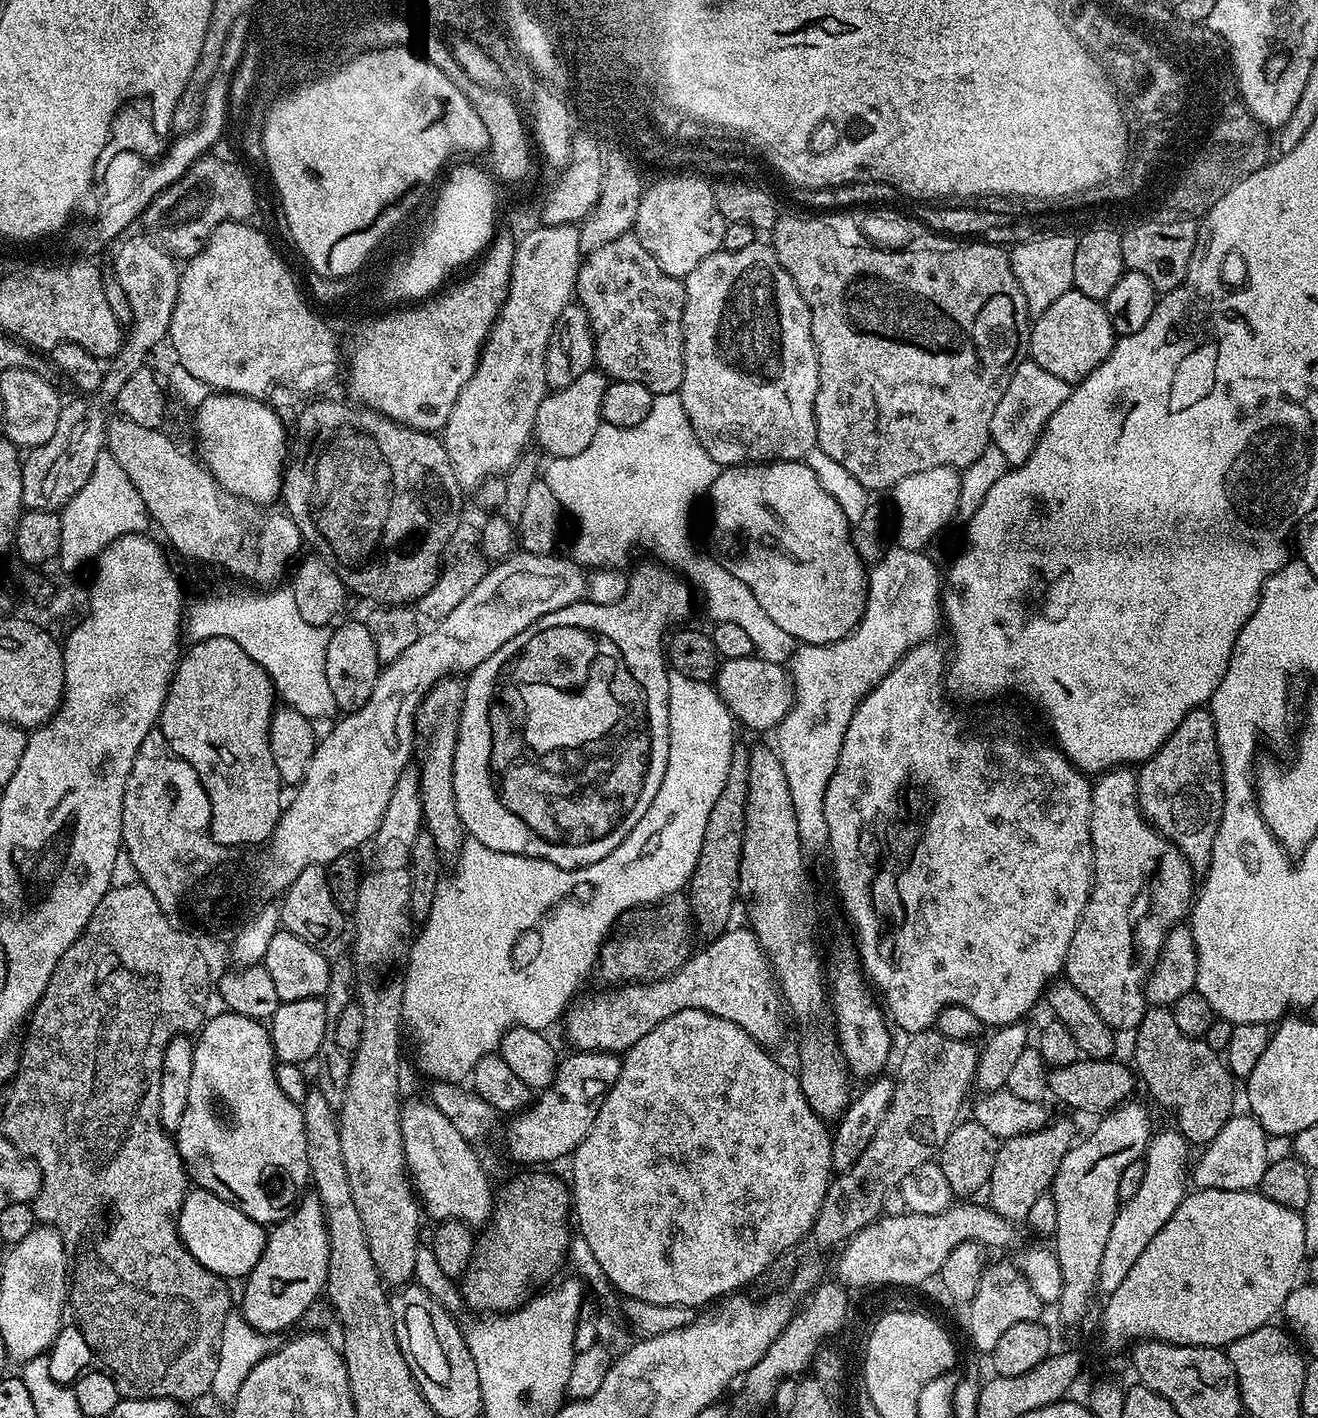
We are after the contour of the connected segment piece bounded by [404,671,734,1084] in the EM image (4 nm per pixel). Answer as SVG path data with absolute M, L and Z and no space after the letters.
M669 671L668 674L668 761L666 774L662 778L662 786L658 794L654 794L654 802L650 802L650 810L642 814L638 826L626 834L626 838L606 858L594 862L585 868L559 868L545 860L536 860L532 856L515 856L498 850L490 850L482 846L482 842L471 838L463 841L462 847L455 857L456 869L452 877L443 881L442 887L436 893L434 906L430 910L430 918L422 921L421 930L411 941L408 962L404 969L404 1024L416 1035L416 1052L420 1055L420 1068L436 1082L460 1084L467 1081L472 1074L472 1067L478 1058L495 1053L500 1047L500 1037L510 1028L529 1028L535 1032L544 1032L556 1019L565 1015L569 1007L568 999L576 992L580 979L598 964L600 945L608 939L614 925L625 912L632 908L651 906L670 896L677 895L692 878L696 868L698 854L702 850L702 838L706 834L706 818L710 818L710 810L714 810L714 802L718 802L718 794L722 794L722 786L726 786L726 778L730 770L732 757L732 724L734 717L728 707L720 701L715 687L694 682L682 674Z

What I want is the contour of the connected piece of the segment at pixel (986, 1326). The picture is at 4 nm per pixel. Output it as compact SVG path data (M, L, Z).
M1015 1263L996 1264L985 1267L983 1276L978 1282L977 1293L974 1294L968 1310L968 1336L978 1351L990 1354L994 1346L998 1346L998 1338L1015 1326L1018 1322L1030 1322L1040 1320L1042 1305L1038 1294L1034 1294L1032 1287L1028 1285L1028 1279Z

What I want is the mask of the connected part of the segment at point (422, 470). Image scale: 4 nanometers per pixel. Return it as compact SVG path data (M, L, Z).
M313 399L299 409L301 412L296 420L294 440L295 443L297 440L300 444L308 444L308 452L304 448L298 449L297 452L295 449L284 473L282 492L285 497L288 495L286 512L299 524L300 531L305 537L316 535L317 542L325 544L332 551L331 559L334 561L334 567L340 573L345 589L349 593L357 592L358 595L372 600L368 602L375 602L380 606L408 606L420 601L434 587L440 576L442 565L446 560L446 549L452 540L452 532L458 521L455 504L458 485L452 473L452 463L444 449L443 439L439 435L420 432L417 428L408 428L404 424L399 424L398 421L391 420L389 416L382 415L374 408L357 406L352 402L343 404L340 400L320 399Z

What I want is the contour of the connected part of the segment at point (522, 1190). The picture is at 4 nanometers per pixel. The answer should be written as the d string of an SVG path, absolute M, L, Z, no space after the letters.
M548 1170L529 1172L532 1172L529 1176L516 1176L498 1188L491 1217L481 1231L484 1233L475 1237L472 1261L468 1263L464 1275L459 1277L461 1298L468 1308L473 1308L473 1313L503 1314L523 1307L533 1295L532 1287L550 1279L563 1264L565 1267L568 1260L568 1249L572 1247L574 1239L574 1232L570 1227L570 1213L573 1207L569 1185L565 1181L563 1184L558 1177L551 1176Z

